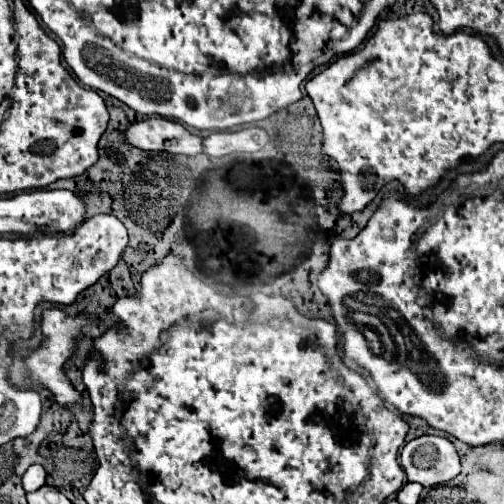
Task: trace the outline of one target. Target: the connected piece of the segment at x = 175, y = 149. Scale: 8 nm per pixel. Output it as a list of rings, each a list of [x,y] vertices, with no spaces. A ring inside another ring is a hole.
[[[147,118],[127,128],[129,144],[141,150],[165,150],[171,154],[197,156],[203,152],[203,138],[189,134],[185,126],[167,118]]]

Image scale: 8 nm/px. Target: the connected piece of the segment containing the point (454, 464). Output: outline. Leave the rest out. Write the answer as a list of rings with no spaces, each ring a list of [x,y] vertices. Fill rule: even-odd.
[[[423,434],[403,446],[401,466],[409,482],[419,482],[425,488],[445,484],[461,472],[455,446],[447,438],[431,434]]]

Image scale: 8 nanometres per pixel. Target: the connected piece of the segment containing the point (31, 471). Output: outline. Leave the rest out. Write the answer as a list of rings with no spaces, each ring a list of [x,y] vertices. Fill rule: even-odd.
[[[33,464],[27,468],[27,472],[23,474],[23,488],[25,492],[33,492],[33,490],[39,490],[43,484],[45,484],[45,470],[43,466],[39,464]]]

